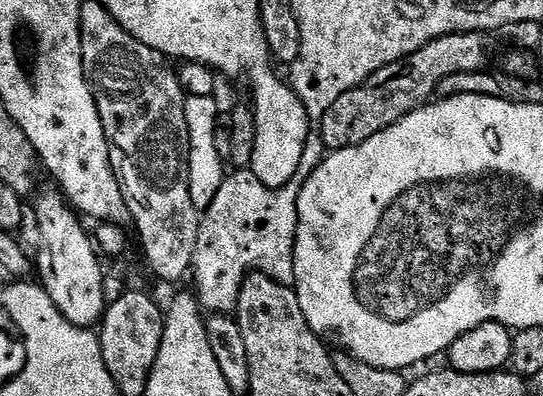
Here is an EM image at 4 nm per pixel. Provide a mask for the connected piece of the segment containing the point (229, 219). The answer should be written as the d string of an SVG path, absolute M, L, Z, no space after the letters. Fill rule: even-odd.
M311 136L306 142L306 150L302 156L302 168L295 177L284 187L269 189L256 179L256 175L249 168L242 167L225 178L216 191L216 199L201 214L198 223L198 242L194 252L194 264L192 266L193 288L196 290L199 305L207 314L216 313L233 314L238 308L240 291L244 279L250 273L263 273L272 280L279 281L282 285L293 286L294 283L294 241L298 231L298 196L304 187L304 183L316 171L324 156L324 146L321 136Z

